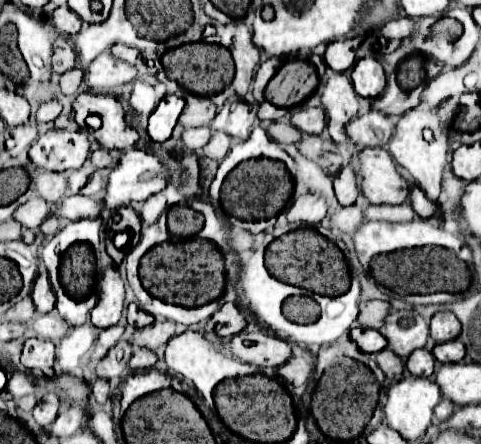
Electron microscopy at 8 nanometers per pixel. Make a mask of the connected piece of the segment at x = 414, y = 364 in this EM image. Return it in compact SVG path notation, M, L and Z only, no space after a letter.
M417 349L409 359L407 359L407 369L411 375L415 377L429 377L433 373L433 365L435 365L435 357L431 351L427 349Z

